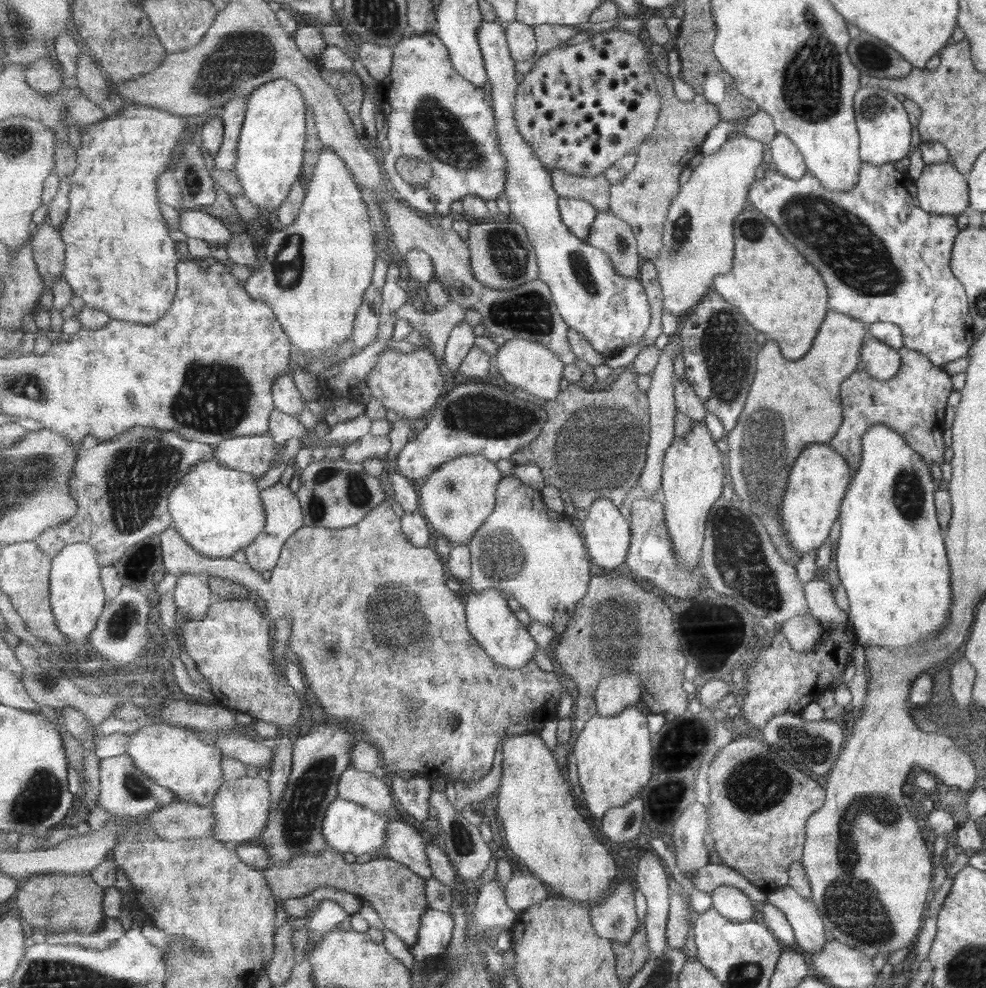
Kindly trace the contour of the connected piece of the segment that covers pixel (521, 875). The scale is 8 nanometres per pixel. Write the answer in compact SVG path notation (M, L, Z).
M526 871L516 872L506 888L506 894L508 905L518 914L543 904L549 898L546 884L530 871L528 874Z

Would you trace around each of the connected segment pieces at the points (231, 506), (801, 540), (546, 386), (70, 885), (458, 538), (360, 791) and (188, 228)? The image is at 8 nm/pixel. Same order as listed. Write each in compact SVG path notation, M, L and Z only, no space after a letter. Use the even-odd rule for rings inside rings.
M217 458L203 460L198 466L192 467L190 474L182 479L182 482L170 496L170 513L174 514L174 525L178 532L202 554L216 559L232 559L236 552L246 550L266 530L268 518L266 518L264 501L261 498L262 488L258 484L258 478L249 472L230 468L222 464Z
M826 443L806 445L791 468L777 510L786 542L801 557L806 552L820 548L829 537L830 528L838 518L842 498L850 484L852 471L846 460Z
M517 338L501 341L496 358L497 367L508 385L512 388L520 387L538 401L550 402L559 398L567 385L565 379L567 365L562 361L562 357L550 347L535 340Z
M35 874L22 884L15 907L26 924L44 934L92 933L102 930L108 919L105 898L106 888L98 884L92 874Z
M460 455L450 459L421 485L424 514L436 532L446 535L454 546L469 545L494 514L499 502L498 490L504 479L498 461L488 459L486 455Z
M351 766L342 775L339 792L340 798L366 805L383 815L394 813L396 796L392 788L372 772Z
M201 208L181 212L181 230L188 238L200 238L209 242L212 247L229 248L234 234L228 230L220 217L214 216Z

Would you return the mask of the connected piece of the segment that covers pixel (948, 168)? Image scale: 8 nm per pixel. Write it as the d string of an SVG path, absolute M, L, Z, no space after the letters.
M952 163L925 164L915 186L918 204L926 212L956 217L970 206L967 179Z

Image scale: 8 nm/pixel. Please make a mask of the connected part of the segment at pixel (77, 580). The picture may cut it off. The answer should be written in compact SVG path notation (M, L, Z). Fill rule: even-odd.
M68 544L53 560L52 597L58 628L72 640L73 644L88 646L98 622L102 618L109 598L102 582L103 567L97 549L92 544Z

